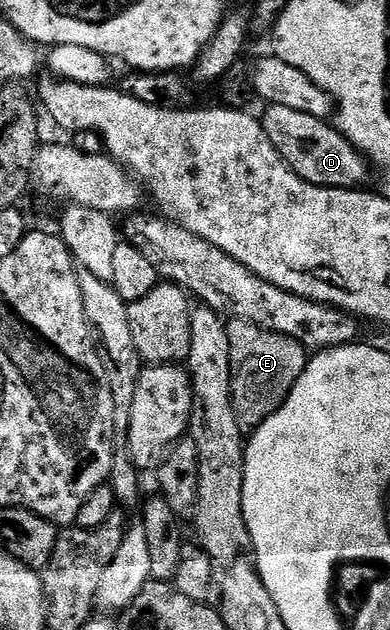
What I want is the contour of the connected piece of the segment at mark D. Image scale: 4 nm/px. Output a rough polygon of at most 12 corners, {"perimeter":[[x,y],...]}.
{"perimeter":[[270,105],[268,141],[304,181],[358,189],[367,156],[325,119]]}

